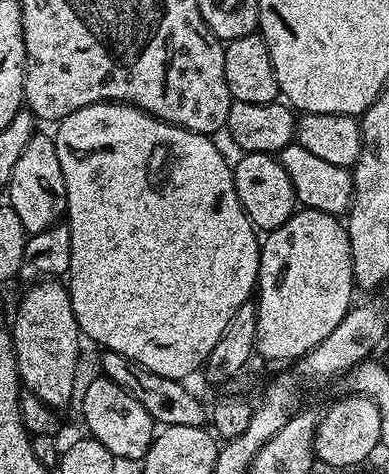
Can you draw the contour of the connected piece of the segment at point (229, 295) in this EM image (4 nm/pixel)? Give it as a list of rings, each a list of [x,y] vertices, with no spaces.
[[[130,103],[87,105],[60,120],[56,127],[53,144],[59,153],[59,169],[63,169],[63,181],[67,189],[65,210],[71,233],[71,265],[67,272],[67,286],[71,309],[75,309],[82,336],[86,340],[94,339],[98,348],[123,353],[123,357],[143,364],[151,369],[151,373],[159,373],[159,377],[188,380],[188,375],[196,371],[198,374],[204,368],[211,349],[215,349],[219,337],[223,337],[223,329],[227,329],[227,321],[235,317],[239,305],[250,302],[257,285],[261,260],[259,232],[247,217],[243,205],[239,205],[239,193],[235,193],[230,160],[225,160],[224,153],[213,144],[214,140],[210,136],[171,125],[143,109],[132,107]]]

